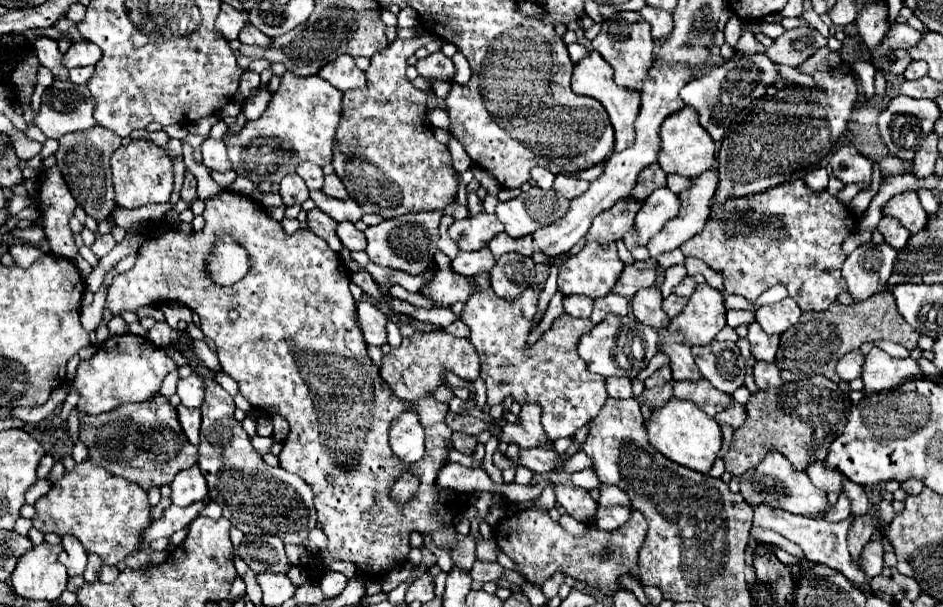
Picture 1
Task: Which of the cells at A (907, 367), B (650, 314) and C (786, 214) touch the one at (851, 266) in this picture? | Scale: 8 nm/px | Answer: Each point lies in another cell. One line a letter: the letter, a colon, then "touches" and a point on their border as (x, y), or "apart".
A: apart
B: apart
C: touches (842, 275)

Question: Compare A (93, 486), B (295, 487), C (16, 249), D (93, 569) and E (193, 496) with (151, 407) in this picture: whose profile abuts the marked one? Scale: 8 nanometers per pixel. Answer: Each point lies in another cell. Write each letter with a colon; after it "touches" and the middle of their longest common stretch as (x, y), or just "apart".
A: touches (117, 475)
B: touches (199, 455)
C: apart
D: apart
E: touches (182, 470)

